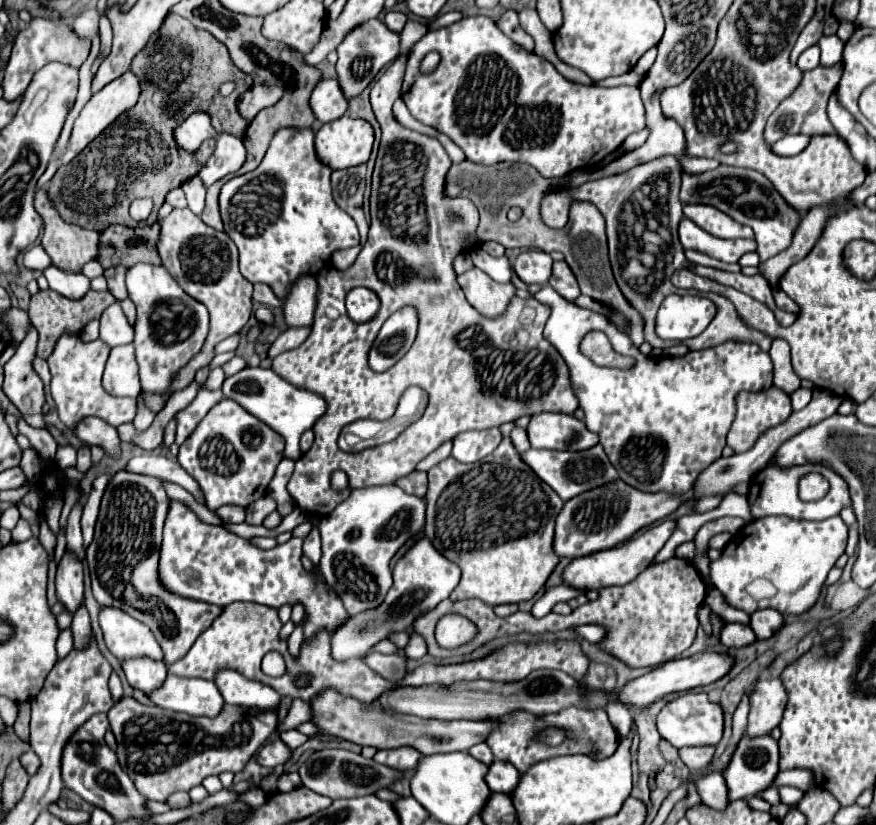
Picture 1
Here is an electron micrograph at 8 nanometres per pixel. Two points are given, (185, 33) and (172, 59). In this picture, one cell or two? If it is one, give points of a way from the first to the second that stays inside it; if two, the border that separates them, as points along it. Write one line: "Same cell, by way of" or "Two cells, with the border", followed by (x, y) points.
Same cell, by way of (184, 48)

